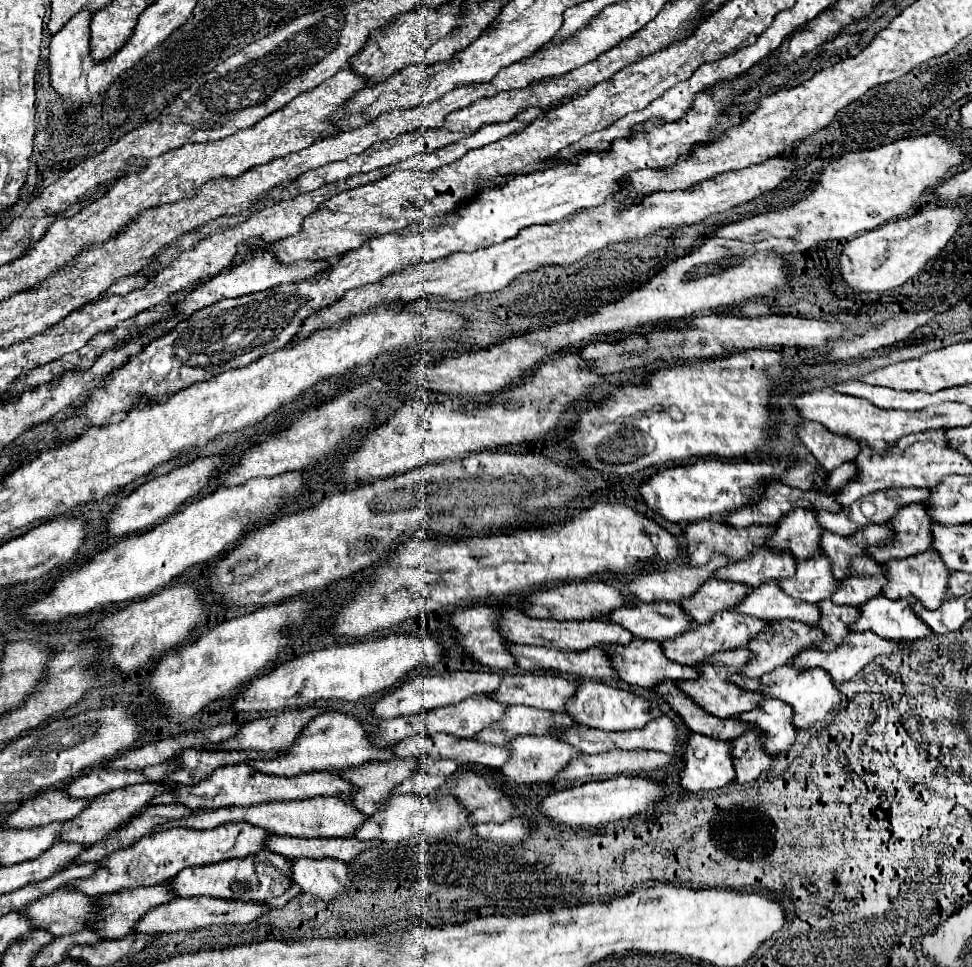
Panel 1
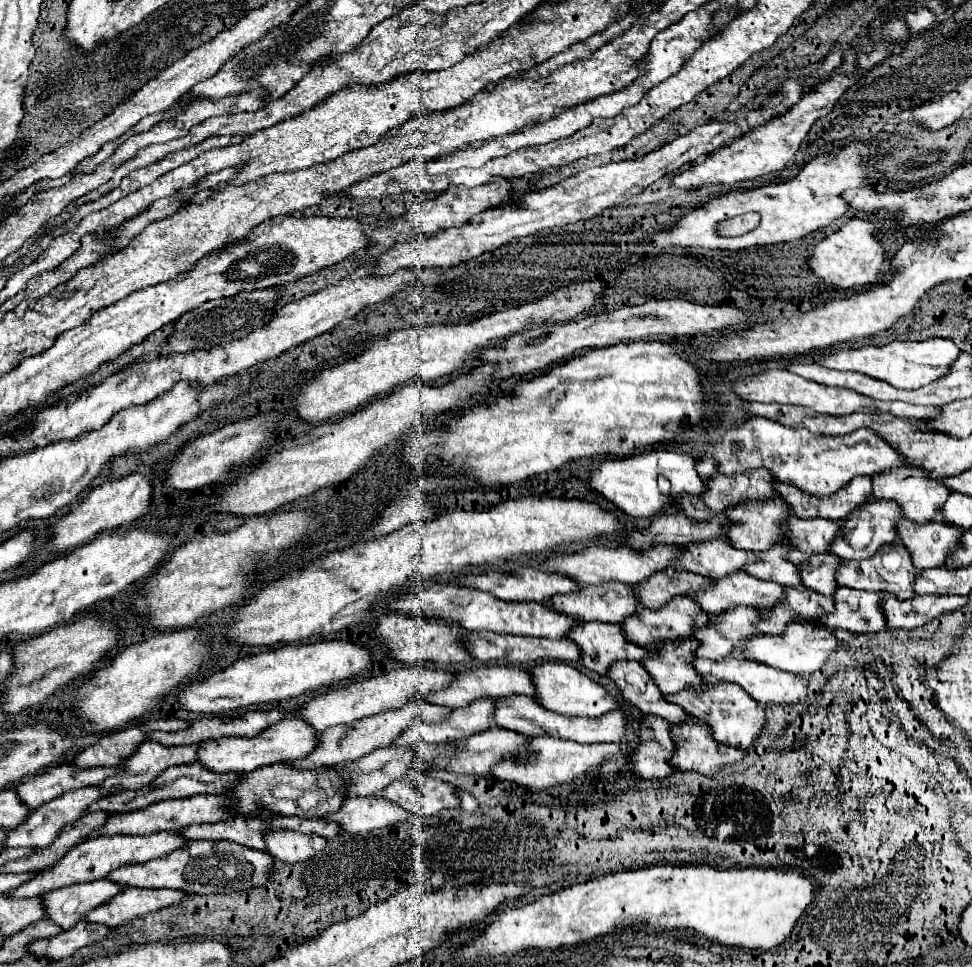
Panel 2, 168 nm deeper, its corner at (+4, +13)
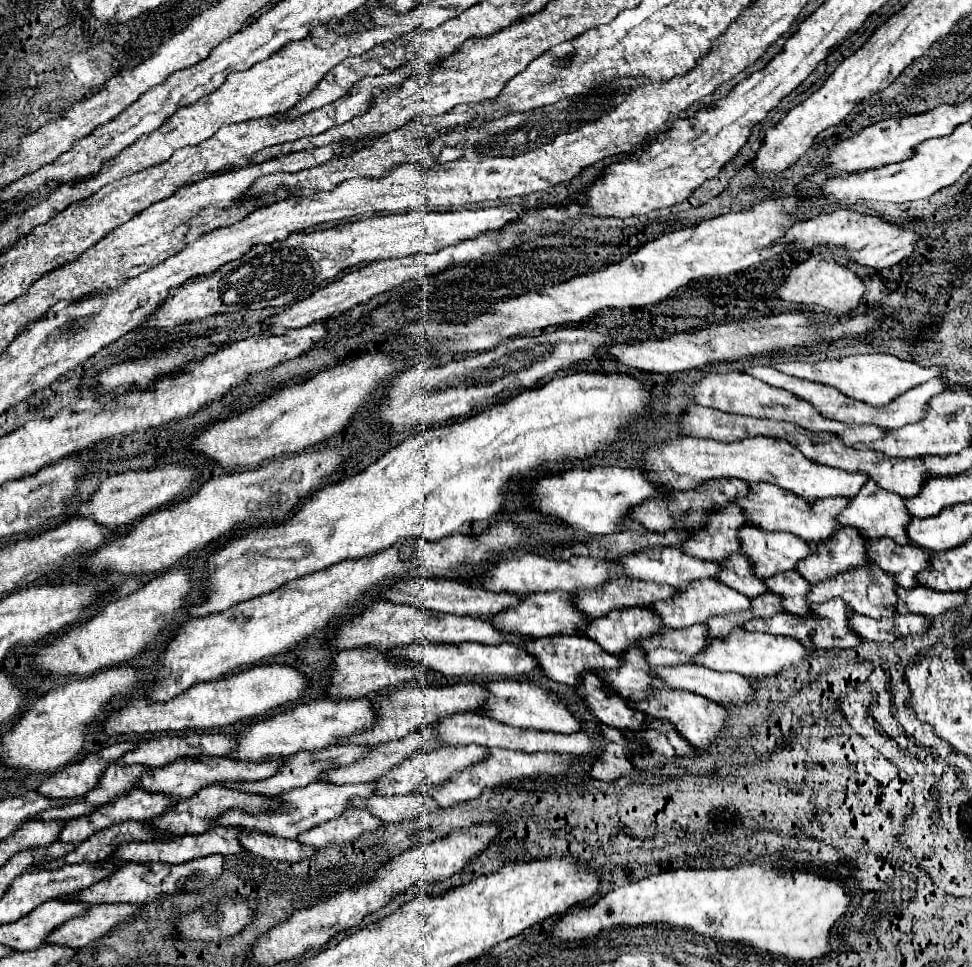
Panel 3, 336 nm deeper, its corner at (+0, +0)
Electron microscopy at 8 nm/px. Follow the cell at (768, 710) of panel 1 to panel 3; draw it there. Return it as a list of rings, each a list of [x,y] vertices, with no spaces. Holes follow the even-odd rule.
[[[658,688],[652,696],[644,698],[644,700],[628,700],[628,706],[632,706],[632,710],[640,710],[644,714],[648,714],[650,718],[658,718],[658,720],[668,720],[676,732],[682,734],[682,738],[686,738],[694,748],[698,750],[706,750],[708,744],[712,744],[716,740],[716,734],[722,728],[722,722],[726,722],[726,708],[704,698],[704,696],[696,696],[690,694],[686,690],[670,690],[670,688]]]

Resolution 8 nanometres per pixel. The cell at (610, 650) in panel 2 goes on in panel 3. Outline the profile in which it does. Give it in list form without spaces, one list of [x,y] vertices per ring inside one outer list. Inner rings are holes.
[[[558,634],[558,636],[524,642],[522,650],[528,650],[532,656],[536,656],[546,678],[560,682],[560,684],[568,684],[568,686],[576,686],[580,682],[580,674],[584,670],[614,670],[614,668],[620,668],[620,664],[622,664],[622,660],[618,656],[604,652],[596,642],[592,642],[584,636],[576,636],[576,634],[570,634],[570,636]]]

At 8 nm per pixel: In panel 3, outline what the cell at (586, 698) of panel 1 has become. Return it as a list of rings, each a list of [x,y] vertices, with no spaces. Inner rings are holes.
[[[498,680],[498,682],[484,684],[484,688],[488,690],[488,698],[476,712],[490,716],[500,724],[514,726],[514,728],[530,728],[540,732],[560,732],[560,734],[572,734],[582,728],[580,722],[570,714],[570,710],[554,694],[548,694],[538,684]]]

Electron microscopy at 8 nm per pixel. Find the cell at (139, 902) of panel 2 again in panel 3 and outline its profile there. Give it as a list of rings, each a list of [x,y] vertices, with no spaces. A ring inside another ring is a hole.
[[[98,904],[92,906],[84,916],[72,918],[50,932],[46,944],[68,946],[72,950],[84,948],[96,938],[104,936],[116,922],[124,922],[130,916],[136,916],[140,910],[138,904]]]

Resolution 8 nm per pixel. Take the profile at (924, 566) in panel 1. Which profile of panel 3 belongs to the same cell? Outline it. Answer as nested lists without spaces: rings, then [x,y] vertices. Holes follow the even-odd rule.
[[[860,566],[860,568],[852,568],[846,570],[842,574],[836,574],[830,580],[818,582],[810,588],[808,592],[808,602],[826,602],[832,598],[842,598],[848,606],[848,612],[856,612],[862,616],[870,616],[870,618],[892,618],[896,616],[894,612],[894,602],[896,602],[896,594],[894,594],[894,580],[890,574],[886,574],[884,570],[876,568],[876,566]]]

